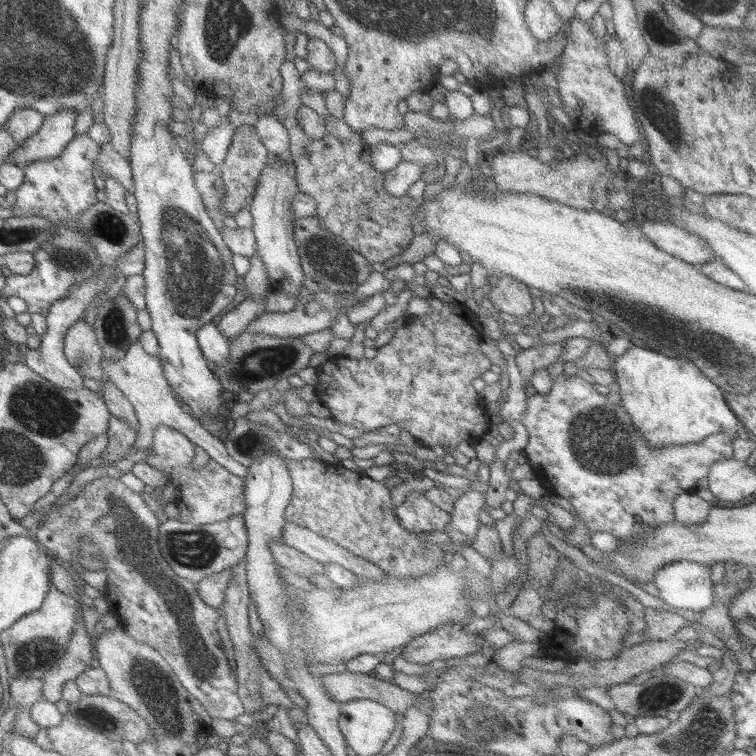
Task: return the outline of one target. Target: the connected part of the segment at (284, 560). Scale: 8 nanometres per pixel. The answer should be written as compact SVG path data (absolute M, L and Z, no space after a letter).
M281 540L272 541L270 550L272 556L274 556L274 562L284 568L288 568L296 576L308 578L308 575L322 575L322 571L324 571L322 564L312 560L304 553L286 546Z

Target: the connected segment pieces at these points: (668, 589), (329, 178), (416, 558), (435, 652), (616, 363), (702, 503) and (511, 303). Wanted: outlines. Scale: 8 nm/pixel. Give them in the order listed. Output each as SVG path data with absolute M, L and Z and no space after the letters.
M672 562L656 570L652 581L658 589L658 598L668 610L692 610L704 612L714 601L713 584L710 566L702 566L696 562Z
M284 60L280 66L280 76L282 76L282 101L275 106L273 114L282 120L282 124L290 138L290 155L294 160L296 168L295 179L298 190L312 197L316 205L316 214L321 227L328 230L334 238L342 239L354 254L360 255L364 261L372 265L373 263L383 263L390 258L400 258L404 250L407 250L412 242L413 234L411 224L416 208L424 200L424 189L431 184L428 180L420 177L401 197L395 197L384 190L384 173L376 170L372 166L371 155L368 151L369 145L362 137L361 132L352 130L343 119L332 116L325 119L325 135L321 140L310 138L300 126L298 120L298 109L302 105L300 98L303 90L301 74L290 60Z
M314 459L290 460L287 464L293 484L292 500L285 520L308 528L360 558L379 566L384 573L408 578L434 571L449 556L440 545L422 541L419 533L404 529L396 517L396 505L385 481L376 481L362 471L346 469Z
M442 626L413 638L400 656L417 667L427 668L451 659L463 661L466 656L482 650L486 643L478 635L465 632L460 627Z
M638 344L632 345L624 354L613 357L612 372L615 374L615 385L620 387L619 402L628 416L632 418L632 426L646 439L652 447L665 447L670 445L684 445L700 442L704 438L724 433L733 439L738 438L738 430L742 430L742 424L737 416L730 410L726 394L717 386L715 380L708 380L690 360L677 355L656 353Z
M695 492L680 493L674 497L675 520L683 526L697 526L708 517L714 503L699 497Z
M500 278L496 286L490 287L486 298L500 313L514 315L518 320L533 313L530 288L512 278Z

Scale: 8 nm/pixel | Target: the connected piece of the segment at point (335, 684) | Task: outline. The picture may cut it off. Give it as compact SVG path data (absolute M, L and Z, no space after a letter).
M344 671L342 673L332 673L322 675L322 686L328 698L332 698L334 702L345 703L355 701L356 699L368 699L380 703L381 706L392 710L396 715L403 715L408 708L417 706L425 712L427 716L431 714L433 707L429 698L424 698L420 694L412 693L407 689L402 689L394 682L390 682L375 674L358 674L358 672Z

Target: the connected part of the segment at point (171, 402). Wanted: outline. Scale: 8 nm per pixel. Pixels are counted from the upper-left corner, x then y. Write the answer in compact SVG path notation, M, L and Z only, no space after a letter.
M140 341L130 343L126 354L122 358L115 361L105 359L102 360L102 363L106 379L112 382L122 392L122 395L126 396L130 401L138 421L134 446L124 452L124 457L130 457L134 451L150 448L156 427L168 426L168 428L181 432L194 446L202 448L210 456L210 460L214 460L216 464L226 468L230 474L235 474L242 479L246 476L247 467L242 463L236 462L226 452L222 437L213 435L204 425L200 425L200 421L196 416L182 410L182 404L178 402L176 396L172 395L172 388L168 386L160 359L157 355L148 354L140 345Z

